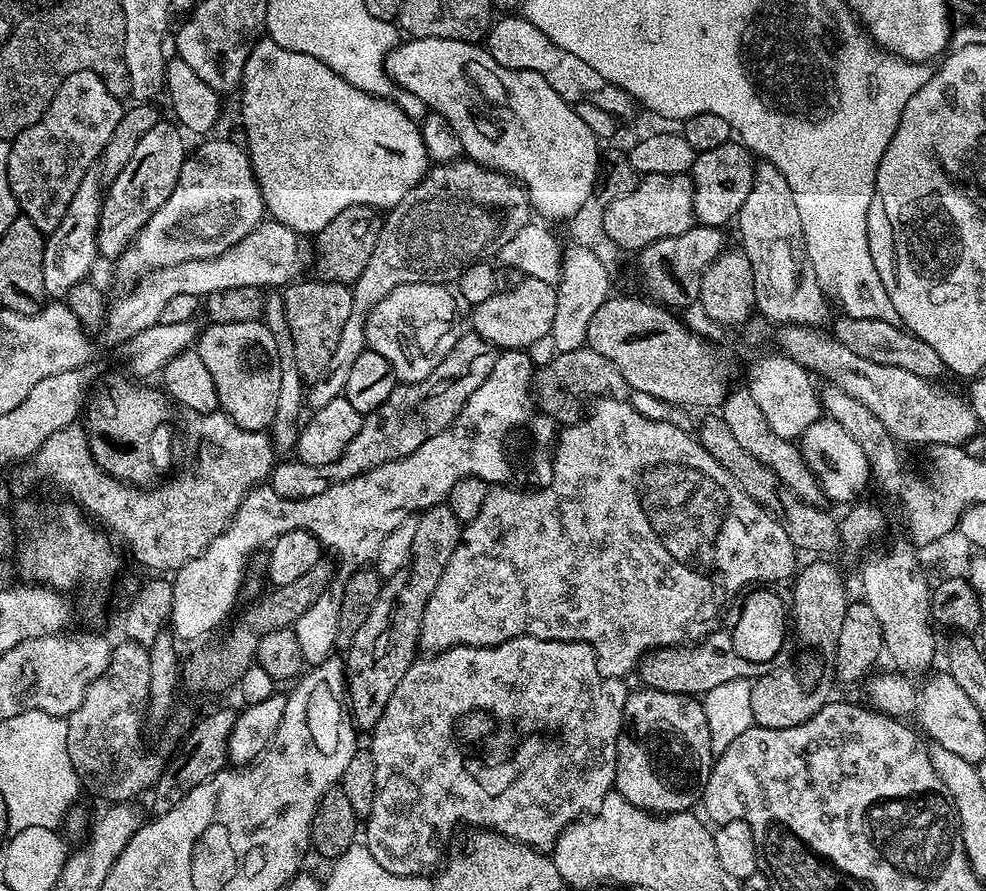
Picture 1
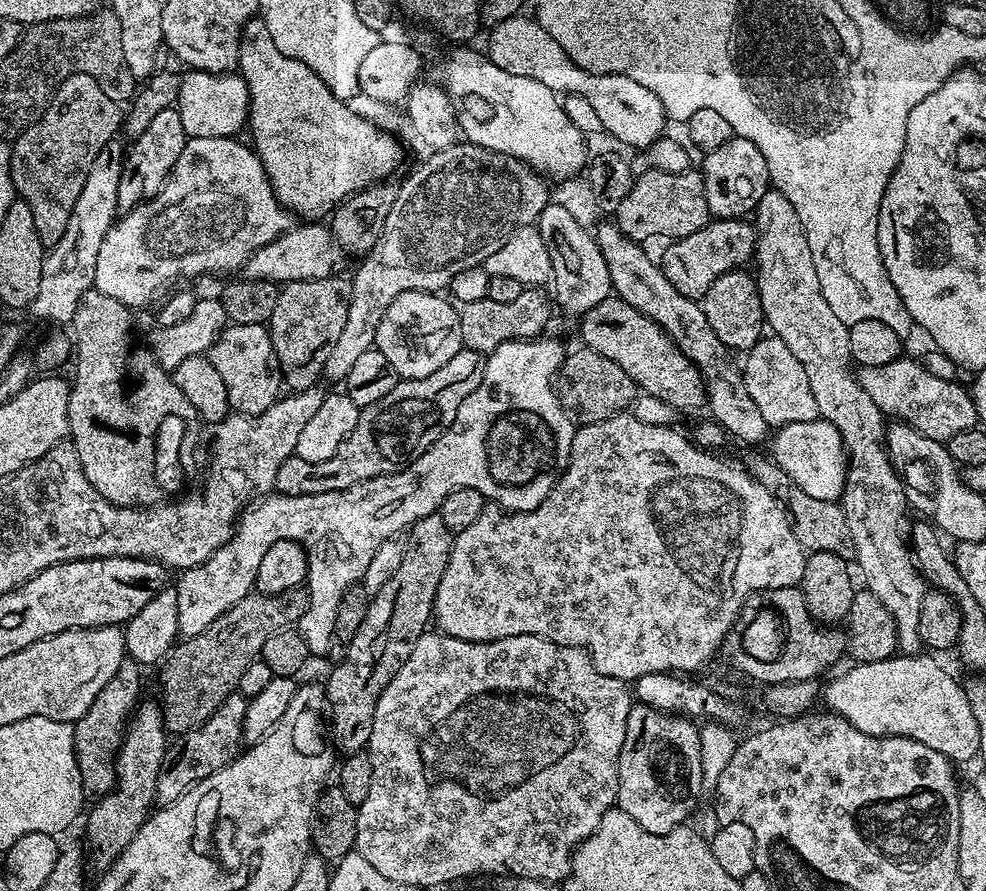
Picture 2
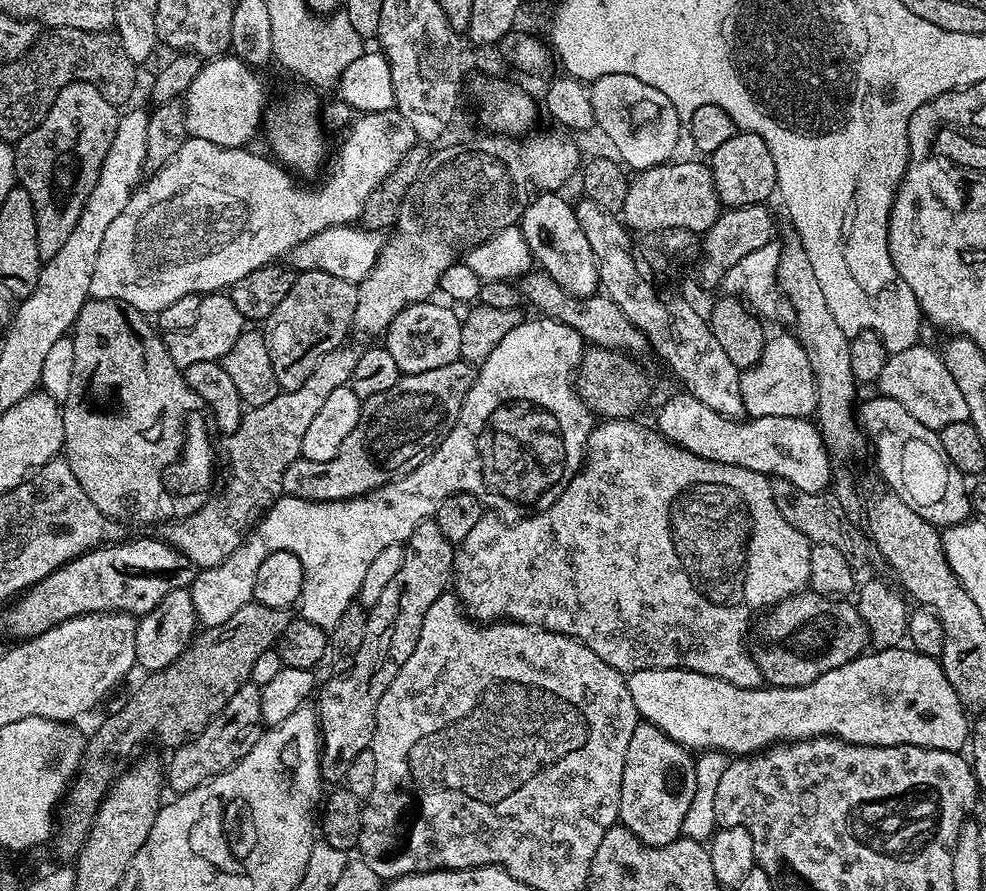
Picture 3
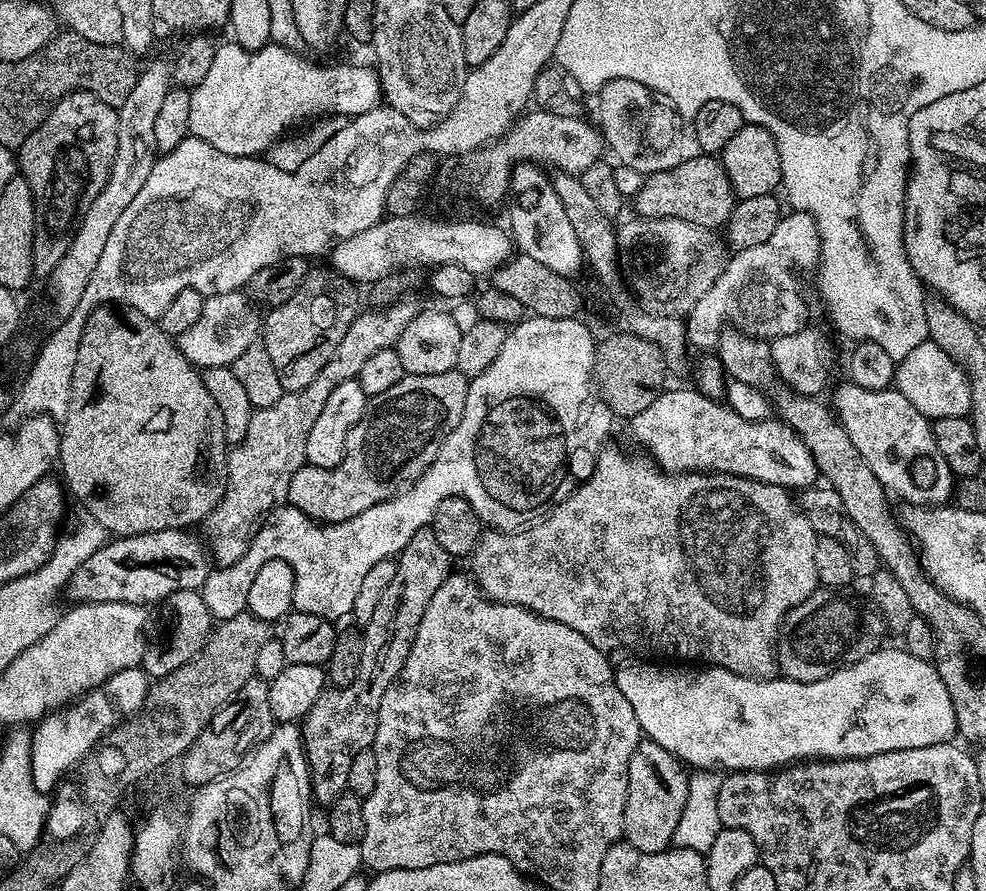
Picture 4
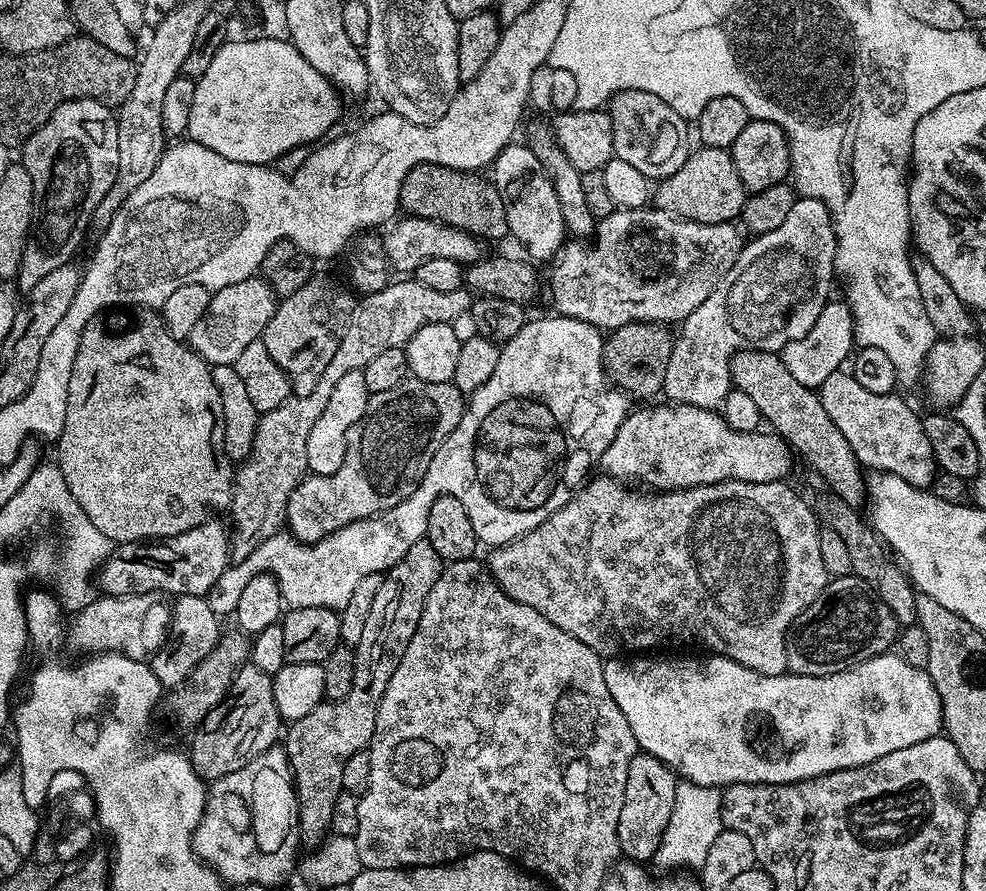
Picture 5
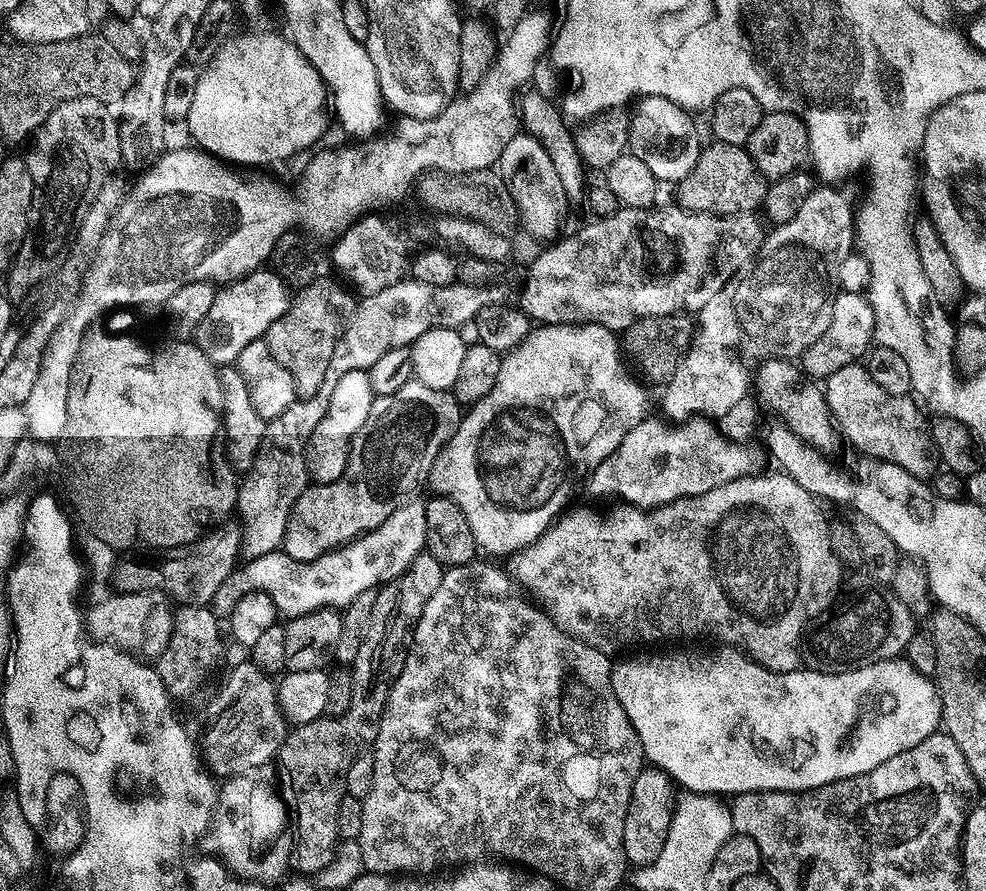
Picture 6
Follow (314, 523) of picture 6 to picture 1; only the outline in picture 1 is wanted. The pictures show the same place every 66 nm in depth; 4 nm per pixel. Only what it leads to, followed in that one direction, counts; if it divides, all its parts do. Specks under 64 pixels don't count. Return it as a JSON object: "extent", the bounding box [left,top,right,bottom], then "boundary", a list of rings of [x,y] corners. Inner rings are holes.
{"extent":[270,334,498,500],"boundary":[[[475,334],[461,335],[459,342],[446,354],[444,361],[437,366],[426,378],[413,384],[397,383],[396,388],[378,406],[378,410],[364,416],[358,434],[346,446],[346,450],[334,462],[329,464],[304,464],[299,458],[286,458],[277,463],[272,469],[270,487],[274,494],[282,498],[297,500],[310,498],[314,494],[322,494],[330,486],[338,482],[346,482],[358,474],[368,472],[372,468],[382,466],[386,462],[394,462],[414,454],[422,442],[434,438],[434,434],[445,432],[451,424],[455,424],[462,406],[486,382],[490,370],[494,370],[494,362],[498,355],[492,347]]]}

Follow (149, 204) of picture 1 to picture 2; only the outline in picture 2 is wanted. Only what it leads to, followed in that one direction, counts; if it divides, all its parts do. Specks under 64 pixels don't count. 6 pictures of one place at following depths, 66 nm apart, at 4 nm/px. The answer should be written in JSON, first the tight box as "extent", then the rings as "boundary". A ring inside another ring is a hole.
{"extent":[118,107,190,210],"boundary":[[[175,107],[162,110],[162,114],[154,117],[154,122],[146,126],[142,135],[135,137],[131,141],[130,151],[124,161],[124,173],[120,179],[120,189],[118,190],[118,209],[131,210],[144,203],[145,200],[152,200],[162,190],[162,186],[168,181],[168,176],[172,173],[174,162],[178,162],[178,154],[182,154],[185,142],[190,139],[182,130],[182,118]]]}

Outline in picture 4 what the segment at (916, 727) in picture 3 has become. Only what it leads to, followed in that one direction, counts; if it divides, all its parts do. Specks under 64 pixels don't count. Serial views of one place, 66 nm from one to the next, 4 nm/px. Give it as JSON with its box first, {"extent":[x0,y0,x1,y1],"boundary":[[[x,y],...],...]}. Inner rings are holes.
{"extent":[614,647,957,772],"boundary":[[[881,647],[874,654],[866,654],[862,662],[854,662],[845,668],[839,668],[834,674],[830,674],[821,680],[815,680],[809,684],[803,684],[797,680],[785,680],[777,678],[774,680],[752,680],[749,676],[739,676],[725,668],[714,668],[711,666],[696,666],[693,672],[683,672],[683,667],[663,668],[660,662],[632,662],[629,668],[615,669],[614,675],[618,690],[630,702],[634,710],[634,718],[638,718],[638,726],[641,733],[647,739],[653,740],[662,750],[674,754],[685,765],[696,770],[724,769],[728,772],[770,772],[786,768],[801,762],[810,760],[857,760],[883,752],[894,750],[914,750],[922,746],[934,746],[935,744],[947,744],[957,735],[956,719],[954,718],[954,706],[950,702],[950,694],[946,690],[946,682],[938,674],[935,663],[932,660],[914,658],[914,654],[904,651],[903,647],[888,648]]]}

